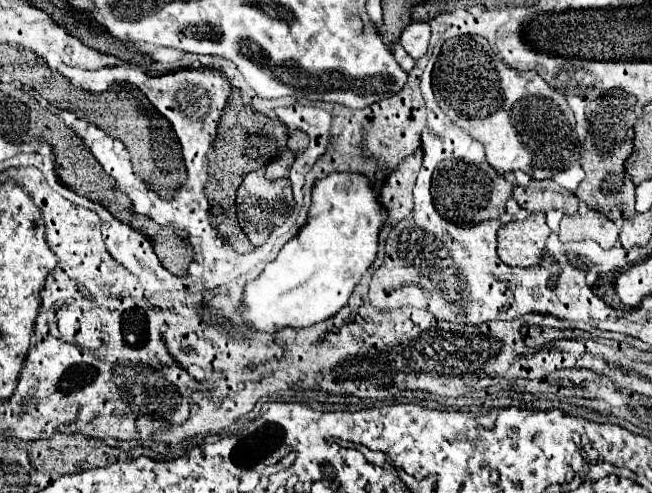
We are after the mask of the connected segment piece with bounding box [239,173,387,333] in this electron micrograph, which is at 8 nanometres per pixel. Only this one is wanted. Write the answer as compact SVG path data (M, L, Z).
M331 173L325 179L319 179L313 187L313 203L309 209L309 219L301 231L283 245L275 261L271 261L263 273L245 285L241 299L241 317L243 323L261 333L275 333L283 327L309 327L319 321L333 317L341 307L347 305L347 299L361 275L369 269L377 255L377 235L387 219L387 211L377 201L377 193L371 189L371 183L363 175L355 173Z

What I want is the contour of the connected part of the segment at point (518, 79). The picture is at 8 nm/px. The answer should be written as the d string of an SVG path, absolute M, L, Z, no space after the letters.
M463 35L443 43L441 53L433 67L433 91L443 113L461 129L465 129L475 141L483 143L487 163L497 173L525 171L533 179L551 179L559 171L575 165L581 159L581 147L575 133L575 117L567 105L567 99L551 89L535 71L515 71L501 63L493 53L491 45L483 37Z

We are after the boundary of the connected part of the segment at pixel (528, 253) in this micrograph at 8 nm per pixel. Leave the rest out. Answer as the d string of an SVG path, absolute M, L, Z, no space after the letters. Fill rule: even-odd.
M531 213L523 221L511 221L499 229L499 259L509 267L537 267L541 265L549 235L551 229L543 213Z

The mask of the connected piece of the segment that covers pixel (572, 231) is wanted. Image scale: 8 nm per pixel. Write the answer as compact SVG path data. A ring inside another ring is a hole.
M581 209L575 217L561 219L559 239L567 241L595 241L603 249L611 249L619 239L619 229L611 219L603 217L603 213L593 209Z

